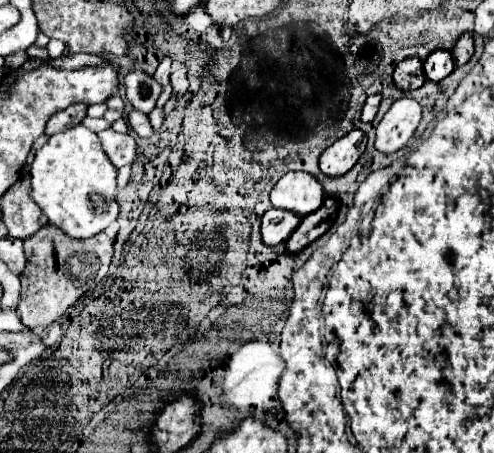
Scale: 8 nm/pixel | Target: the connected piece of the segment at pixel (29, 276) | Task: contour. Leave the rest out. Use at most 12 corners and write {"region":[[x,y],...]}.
{"region":[[112,238],[24,240],[18,316],[48,326],[108,274]]}

